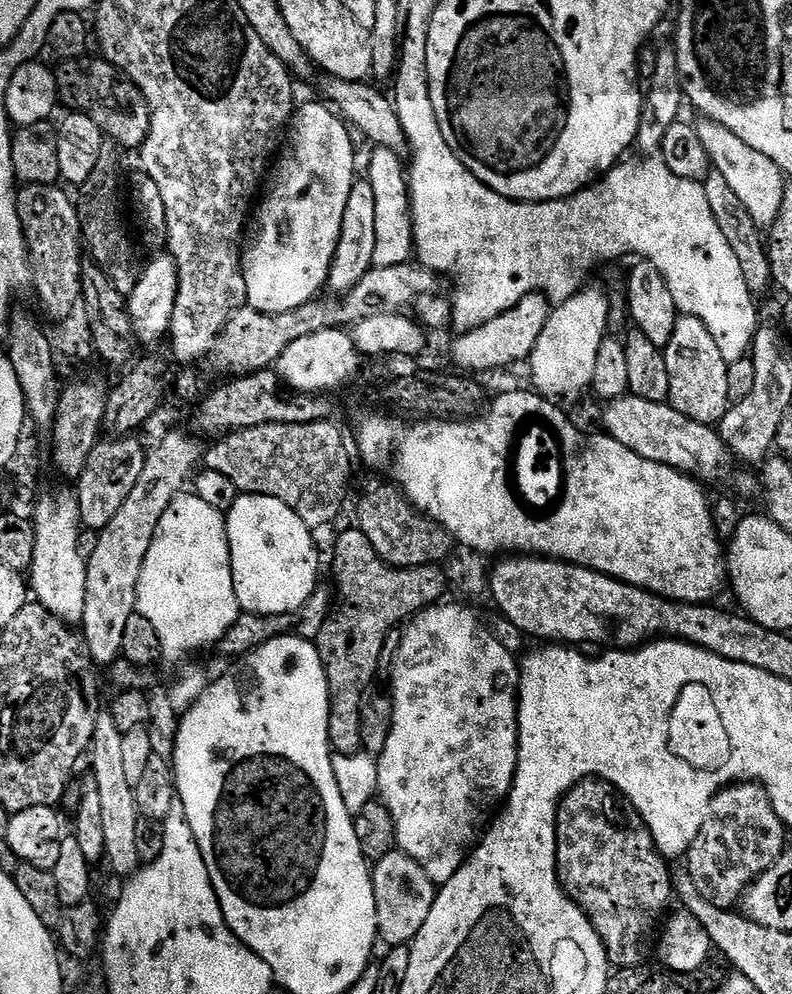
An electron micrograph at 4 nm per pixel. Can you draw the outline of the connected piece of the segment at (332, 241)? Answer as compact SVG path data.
M304 104L295 109L286 128L288 141L280 157L279 152L275 157L270 172L272 185L264 201L263 196L259 201L260 209L259 204L255 209L256 233L252 245L243 249L242 271L247 307L259 312L305 307L307 300L327 281L332 257L336 255L346 202L357 175L356 152L352 149L353 133L349 125L324 104Z

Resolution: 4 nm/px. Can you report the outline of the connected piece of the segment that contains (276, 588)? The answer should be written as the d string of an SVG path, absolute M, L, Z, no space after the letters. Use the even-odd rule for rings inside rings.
M259 492L237 495L232 509L227 509L228 549L232 559L232 577L234 578L234 594L238 598L241 609L253 616L273 618L286 612L299 613L300 608L316 589L320 572L320 556L316 553L316 544L312 541L313 533L298 518L286 502L273 496L265 496Z

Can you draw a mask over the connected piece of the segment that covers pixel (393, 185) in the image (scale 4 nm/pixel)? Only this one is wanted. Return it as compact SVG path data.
M373 147L368 160L366 179L374 190L374 256L375 266L396 266L409 263L414 256L412 239L412 205L408 195L406 168L400 165L401 153L394 148Z

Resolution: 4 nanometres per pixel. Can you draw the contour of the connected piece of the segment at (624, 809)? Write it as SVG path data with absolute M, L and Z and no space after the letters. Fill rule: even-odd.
M585 778L577 782L573 788L569 788L568 795L560 801L560 813L557 816L556 824L556 870L560 875L561 881L566 885L567 891L571 893L576 902L588 912L597 924L598 931L608 951L609 965L635 966L645 963L649 959L648 955L651 952L653 955L654 945L658 940L658 925L661 923L665 913L669 911L668 903L674 900L674 876L673 873L668 873L668 864L669 861L660 855L654 838L650 834L648 827L644 825L644 819L640 817L638 810L634 810L632 803L612 784L603 783L596 778Z

